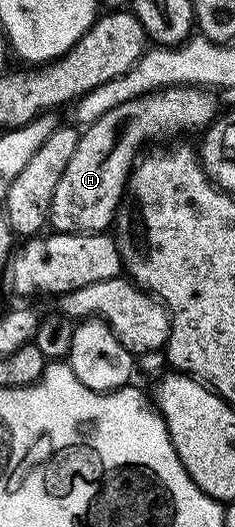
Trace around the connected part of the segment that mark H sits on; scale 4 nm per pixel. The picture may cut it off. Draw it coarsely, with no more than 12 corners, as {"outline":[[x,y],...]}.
{"outline":[[209,87],[144,93],[85,125],[56,232],[106,232],[145,144],[214,123]]}

